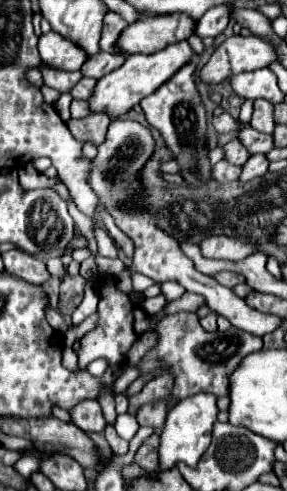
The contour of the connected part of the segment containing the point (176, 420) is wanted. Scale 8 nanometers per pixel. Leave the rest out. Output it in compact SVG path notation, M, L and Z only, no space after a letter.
M195 394L191 398L181 400L169 414L165 428L161 432L161 446L159 446L159 462L161 470L173 468L177 462L185 462L187 466L195 468L203 452L211 442L211 430L217 420L217 396L215 394Z

